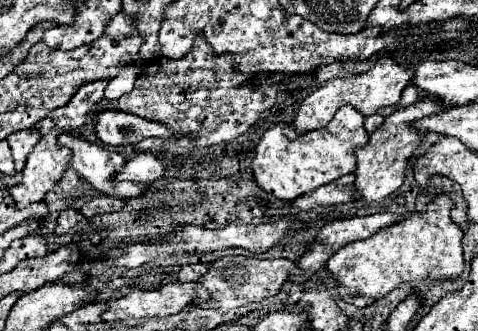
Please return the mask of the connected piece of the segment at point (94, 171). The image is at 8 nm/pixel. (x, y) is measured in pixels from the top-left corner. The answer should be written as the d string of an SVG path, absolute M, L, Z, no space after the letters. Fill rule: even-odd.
M61 133L57 137L57 145L71 149L69 165L97 191L113 197L135 197L145 189L145 185L131 181L113 183L113 173L121 167L121 153L109 151L73 133Z

